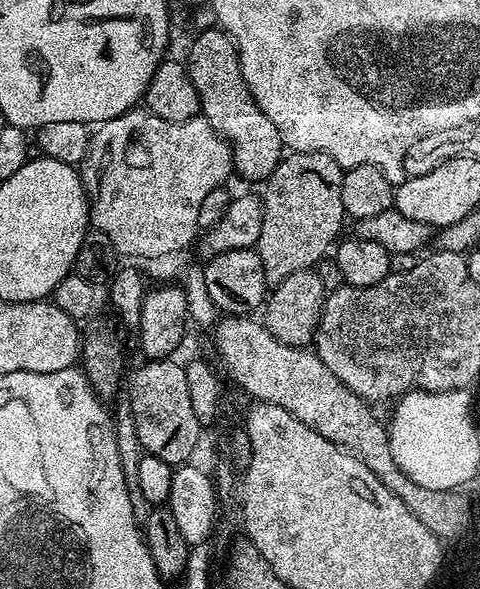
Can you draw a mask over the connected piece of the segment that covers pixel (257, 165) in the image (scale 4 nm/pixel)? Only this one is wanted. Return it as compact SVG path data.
M221 28L203 29L195 34L194 43L190 46L188 69L192 84L196 84L196 92L200 96L201 117L206 118L216 133L230 143L237 177L261 183L269 179L270 173L284 157L280 132L276 124L272 124L272 120L268 120L268 116L264 116L262 109L255 104L242 75L238 50L229 34Z

